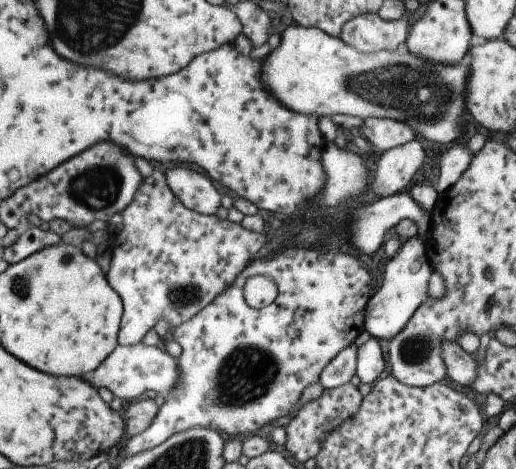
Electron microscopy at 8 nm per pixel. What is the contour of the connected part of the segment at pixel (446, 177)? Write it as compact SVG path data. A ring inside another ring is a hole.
M450 145L438 155L439 178L435 191L444 192L450 185L453 185L471 161L473 153L465 145Z

